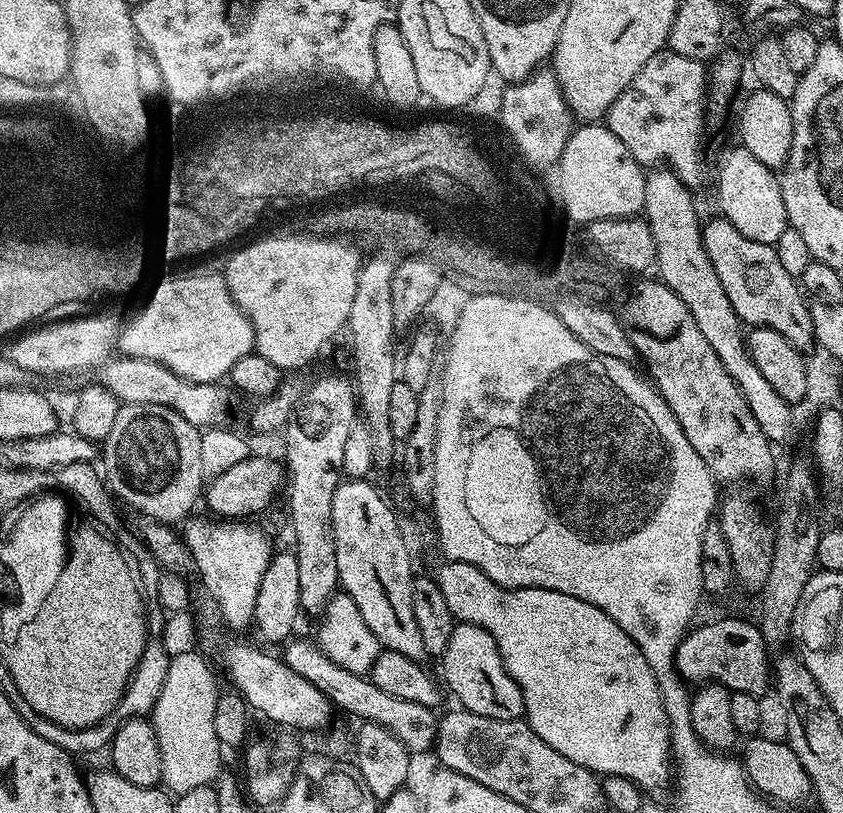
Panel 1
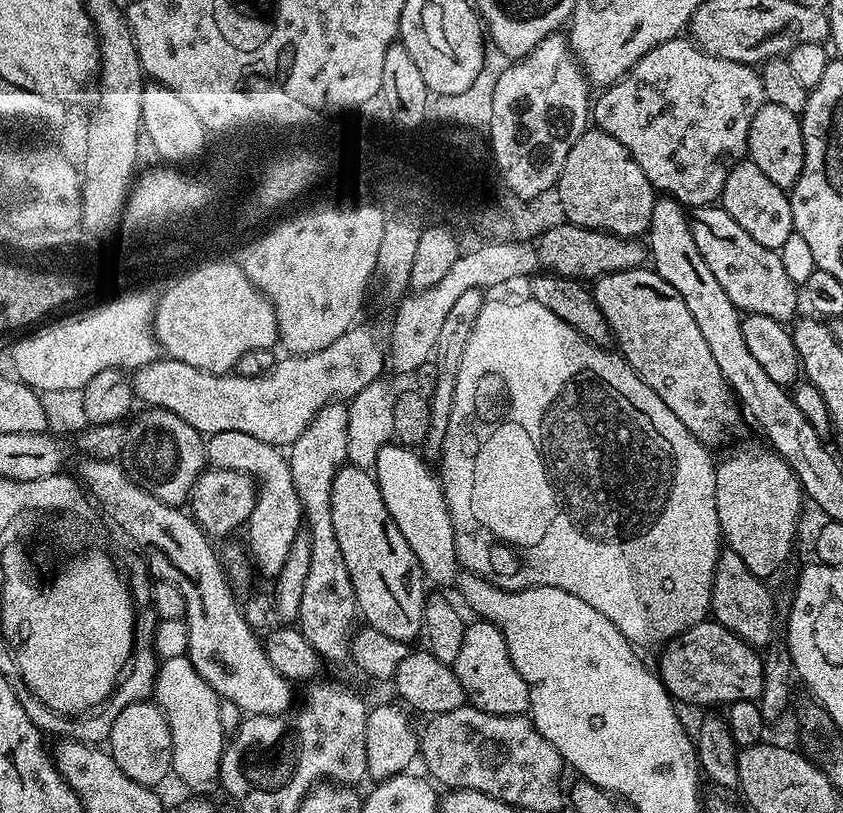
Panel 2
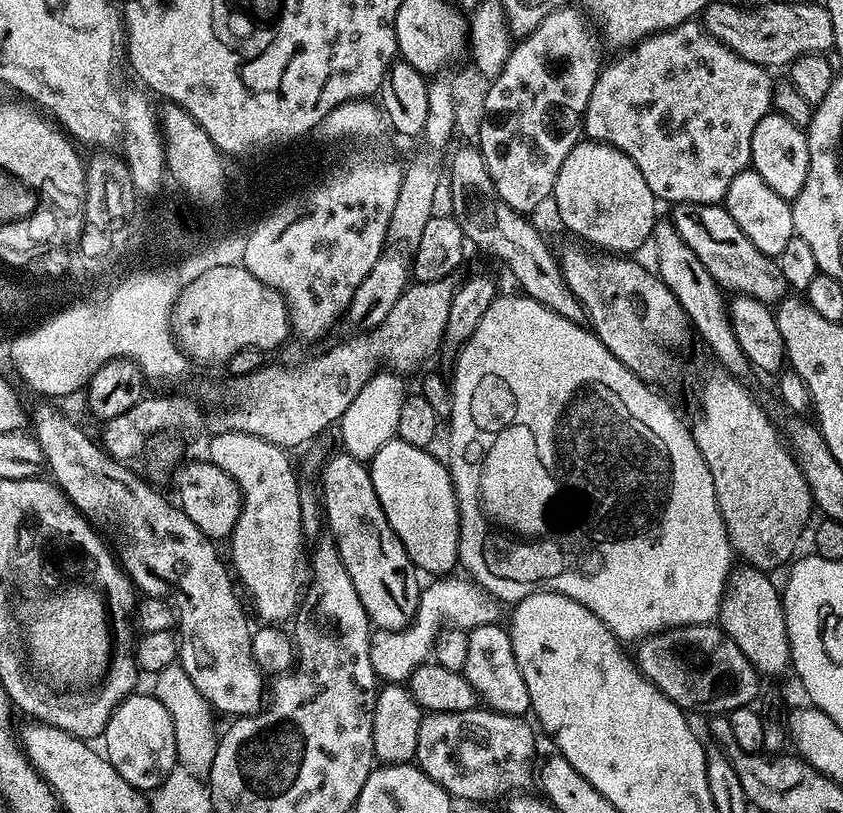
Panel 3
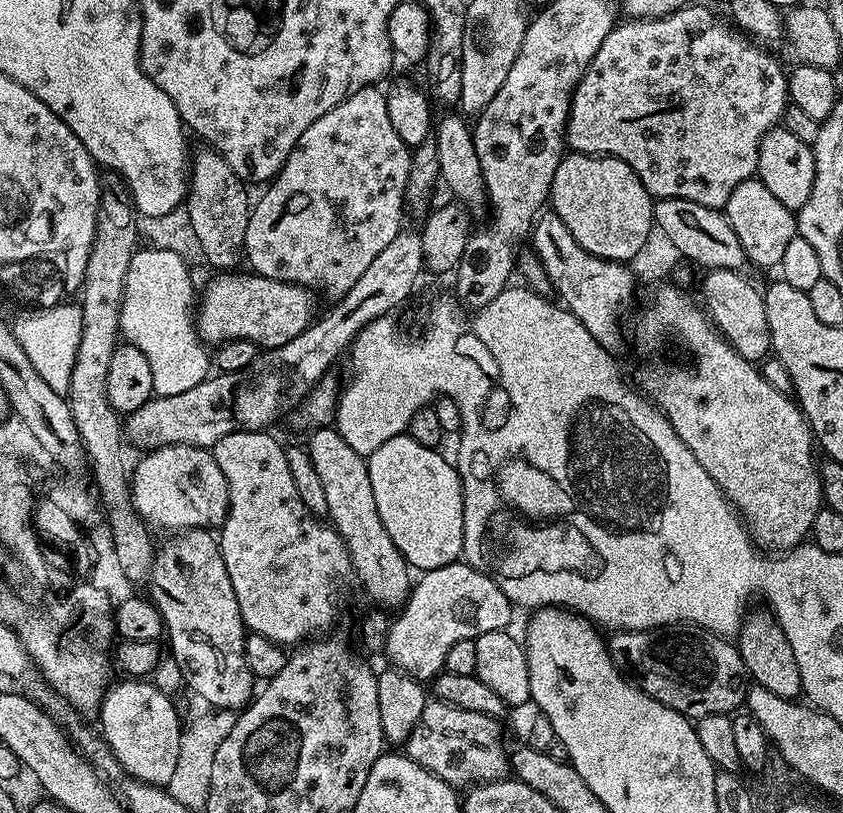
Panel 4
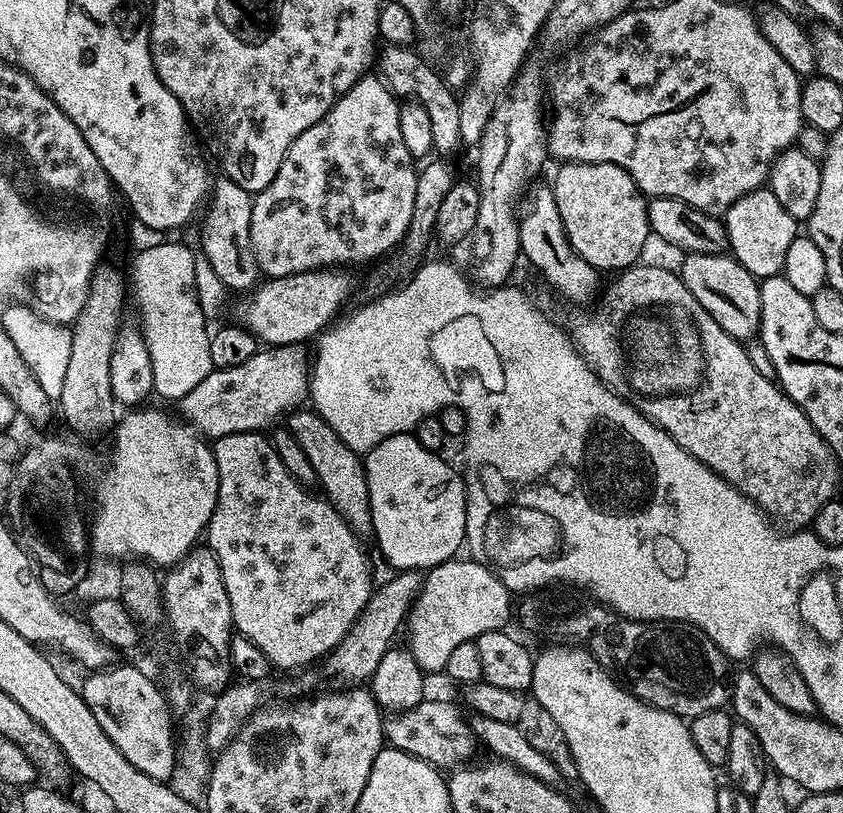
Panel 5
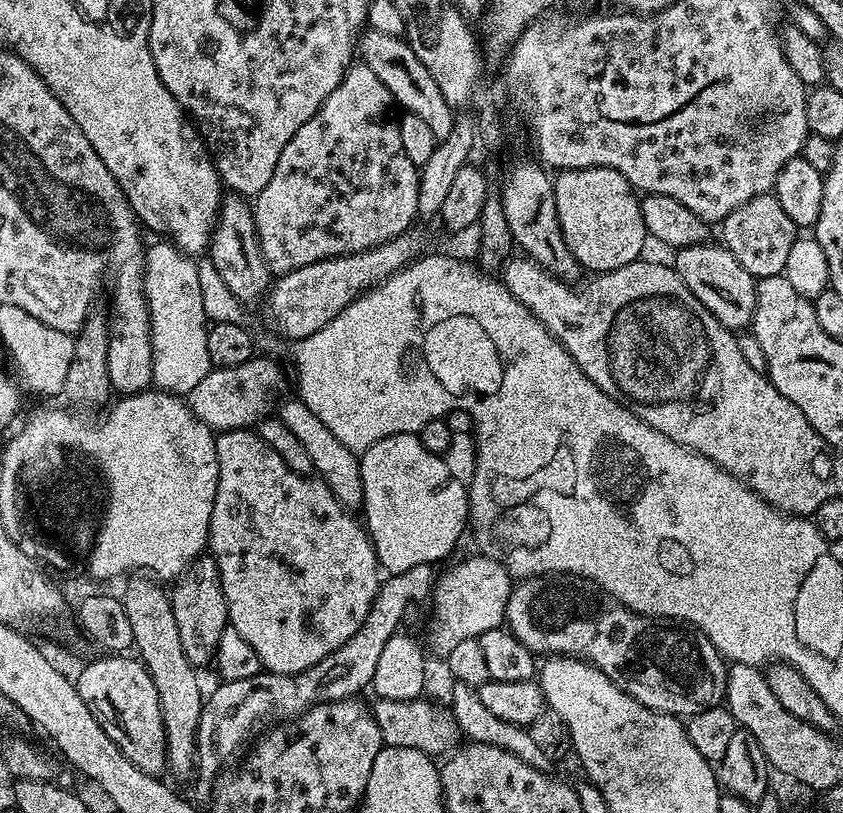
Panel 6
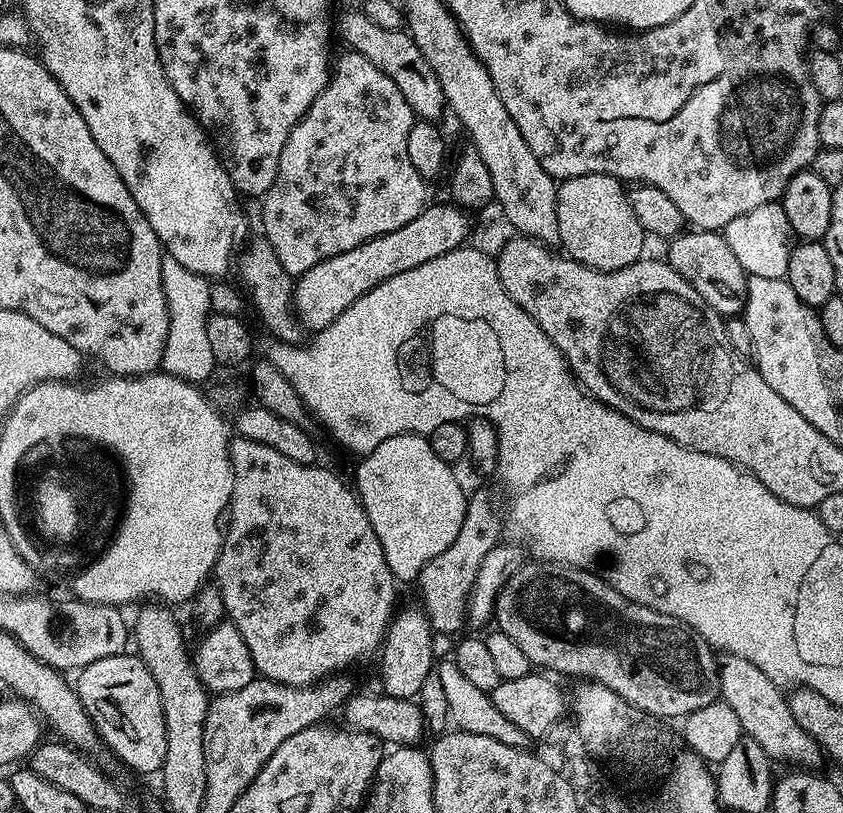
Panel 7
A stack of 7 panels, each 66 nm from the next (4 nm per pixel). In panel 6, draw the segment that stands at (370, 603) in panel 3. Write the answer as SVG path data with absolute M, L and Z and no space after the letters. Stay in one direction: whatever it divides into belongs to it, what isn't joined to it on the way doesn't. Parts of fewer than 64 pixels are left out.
M293 398L293 400L286 401L284 405L282 404L279 405L280 412L278 408L278 418L286 422L286 427L297 436L298 442L306 446L310 454L313 473L319 479L324 480L326 486L330 486L334 498L338 498L342 507L349 510L359 509L364 502L362 478L360 477L360 456L346 446L342 446L342 442L334 438L330 426L326 426L326 422L322 422L322 418L318 418L318 414L314 414L314 410L310 410L310 406L306 406L303 400Z

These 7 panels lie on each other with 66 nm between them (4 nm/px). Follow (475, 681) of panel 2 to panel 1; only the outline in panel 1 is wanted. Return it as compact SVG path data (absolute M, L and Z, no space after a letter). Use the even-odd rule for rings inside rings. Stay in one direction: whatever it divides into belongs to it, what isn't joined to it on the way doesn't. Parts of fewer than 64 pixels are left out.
M457 623L453 627L450 642L442 657L444 663L443 683L447 691L456 695L456 700L465 712L473 712L486 718L499 720L519 720L524 716L522 689L506 670L498 654L494 638L476 624ZM448 683L448 684L447 684ZM452 691L452 692L451 692Z

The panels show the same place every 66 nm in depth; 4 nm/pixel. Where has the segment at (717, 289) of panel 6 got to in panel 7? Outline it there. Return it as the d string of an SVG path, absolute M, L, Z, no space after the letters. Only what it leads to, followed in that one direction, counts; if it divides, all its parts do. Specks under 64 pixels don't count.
M685 230L679 236L671 237L669 244L672 245L668 248L666 262L678 274L682 274L682 278L686 278L686 282L690 282L690 286L702 294L702 298L706 298L714 311L725 318L736 318L743 313L744 303L748 300L749 275L742 262L734 258L734 253L730 246L726 246L719 231Z

